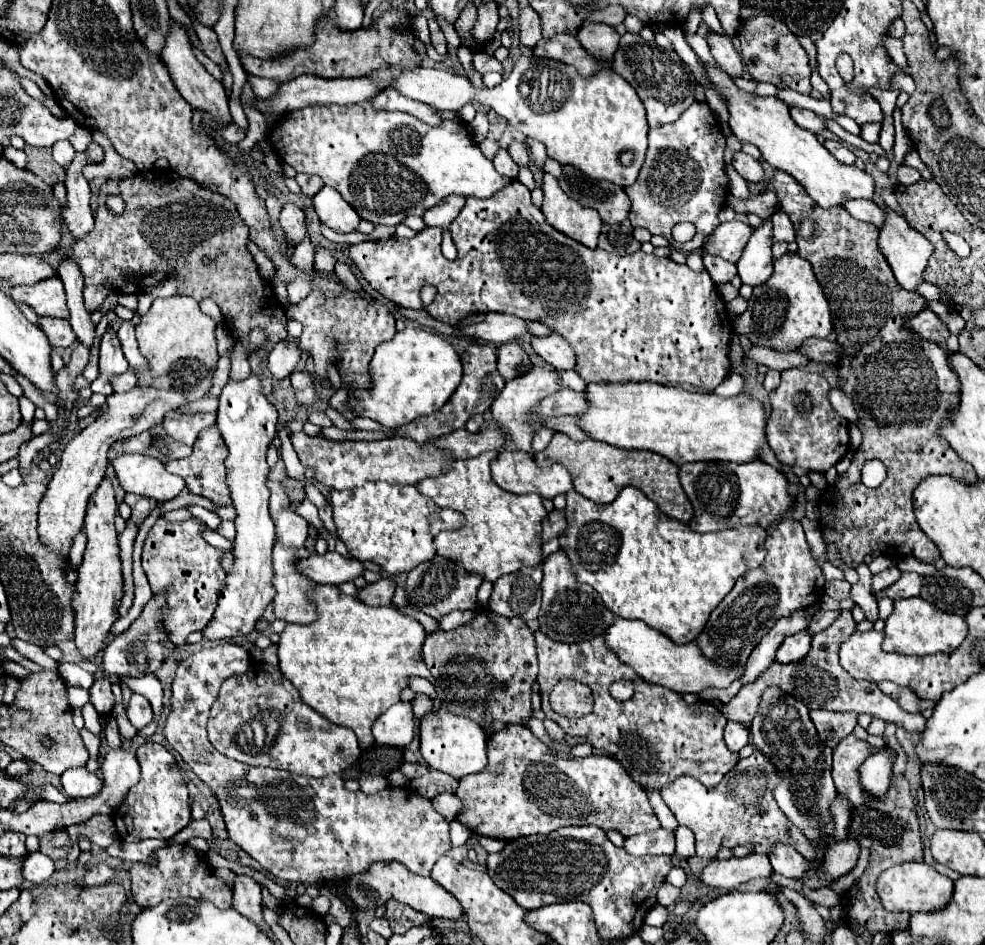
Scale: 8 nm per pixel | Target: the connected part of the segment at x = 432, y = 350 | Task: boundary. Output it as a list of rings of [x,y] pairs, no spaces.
[[[405,327],[403,331],[397,331],[391,341],[377,345],[369,363],[369,373],[373,389],[349,397],[347,407],[357,417],[369,417],[389,429],[395,429],[441,409],[457,389],[463,369],[451,343],[441,339],[437,333],[419,327]]]

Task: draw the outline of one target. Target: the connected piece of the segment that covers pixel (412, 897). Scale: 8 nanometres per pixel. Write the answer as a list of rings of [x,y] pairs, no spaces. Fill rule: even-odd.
[[[395,861],[393,863],[373,863],[373,865],[369,865],[369,869],[365,873],[349,877],[345,881],[345,893],[359,911],[371,911],[373,905],[381,907],[389,899],[395,899],[405,905],[411,905],[415,911],[421,911],[421,913],[429,915],[431,919],[433,917],[457,919],[463,913],[459,901],[451,893],[447,893],[439,883],[435,883],[431,877],[415,875],[403,863],[395,863]]]

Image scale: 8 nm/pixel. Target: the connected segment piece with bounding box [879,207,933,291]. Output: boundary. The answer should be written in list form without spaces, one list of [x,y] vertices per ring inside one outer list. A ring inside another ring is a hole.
[[[883,207],[883,209],[885,209],[885,213],[889,213],[889,221],[885,221],[885,225],[881,225],[881,229],[879,229],[879,249],[881,249],[883,257],[889,261],[897,283],[903,289],[917,291],[917,285],[923,281],[923,271],[927,267],[927,261],[933,253],[933,245],[921,233],[917,233],[913,227],[909,227],[905,217],[901,217],[899,213],[895,213],[889,207]]]

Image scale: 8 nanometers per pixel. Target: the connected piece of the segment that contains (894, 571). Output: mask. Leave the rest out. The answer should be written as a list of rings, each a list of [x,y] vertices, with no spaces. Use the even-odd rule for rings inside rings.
[[[893,565],[893,567],[889,567],[889,569],[885,569],[885,571],[877,573],[877,575],[873,575],[871,591],[873,591],[873,593],[877,593],[877,591],[881,591],[881,589],[887,589],[887,587],[889,587],[889,585],[893,585],[899,577],[901,577],[901,571]]]

